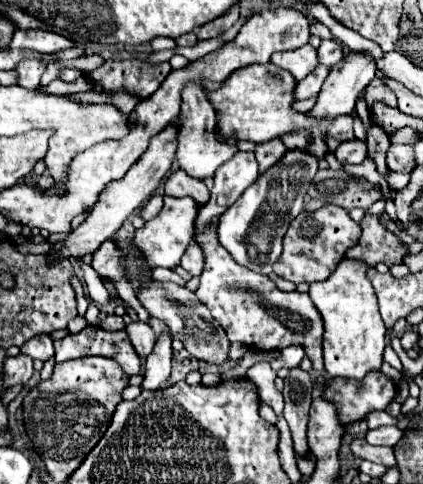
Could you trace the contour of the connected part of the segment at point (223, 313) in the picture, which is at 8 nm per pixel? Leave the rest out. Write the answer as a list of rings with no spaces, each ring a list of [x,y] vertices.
[[[214,218],[208,228],[196,236],[196,242],[204,252],[204,272],[200,276],[200,288],[196,294],[226,330],[228,340],[258,350],[284,350],[286,344],[304,344],[306,354],[312,358],[314,370],[324,372],[320,348],[324,326],[310,296],[296,290],[282,292],[268,276],[252,272],[250,268],[234,262],[228,250],[218,242],[218,218]]]

